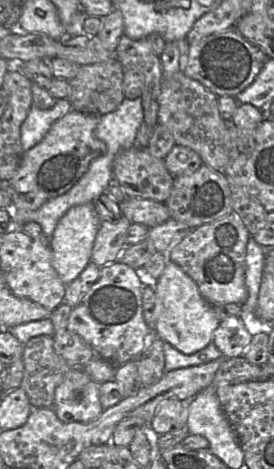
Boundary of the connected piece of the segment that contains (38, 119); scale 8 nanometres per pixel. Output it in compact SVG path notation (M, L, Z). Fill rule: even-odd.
M66 98L57 99L50 109L39 109L32 105L20 128L23 151L26 152L38 144L47 134L51 125L71 109L72 105Z

